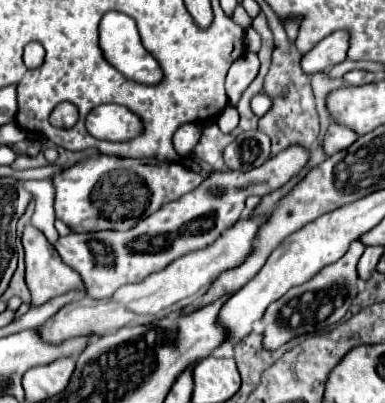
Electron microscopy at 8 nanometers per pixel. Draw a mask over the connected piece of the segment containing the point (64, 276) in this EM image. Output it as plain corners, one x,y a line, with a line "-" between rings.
26,224
24,232
22,232
22,244
24,244
24,252
26,252
26,258
24,258
26,260
26,284
32,294
32,306
42,306
48,300
68,294
72,290
86,294
86,286
80,278
80,274
60,260
54,246
46,240
46,236
38,228
34,228
32,224

